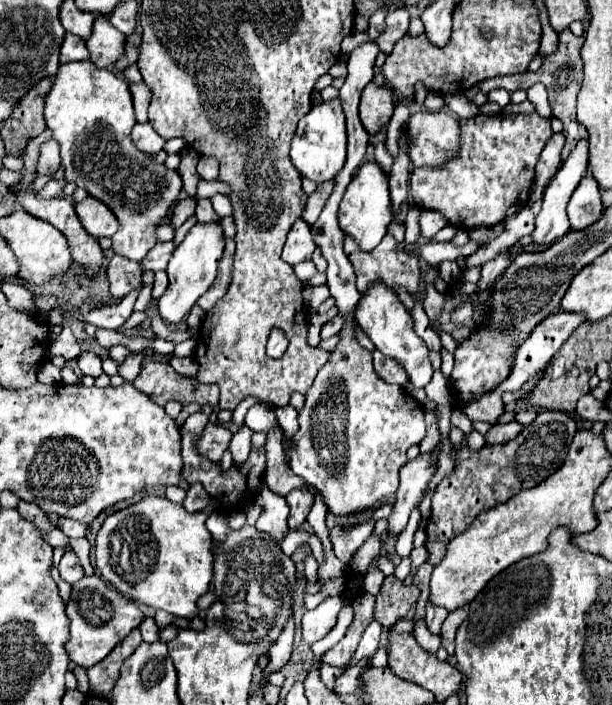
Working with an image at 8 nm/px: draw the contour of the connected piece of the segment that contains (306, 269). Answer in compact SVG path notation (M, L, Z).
M310 261L300 263L300 265L294 265L294 275L296 275L300 281L310 279L314 273L316 273L316 267L314 267Z

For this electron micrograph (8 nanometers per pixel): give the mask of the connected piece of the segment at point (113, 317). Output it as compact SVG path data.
M141 283L134 291L126 295L119 304L113 306L102 304L100 307L91 310L84 320L97 327L110 330L118 329L132 315L136 298L142 288L143 284Z

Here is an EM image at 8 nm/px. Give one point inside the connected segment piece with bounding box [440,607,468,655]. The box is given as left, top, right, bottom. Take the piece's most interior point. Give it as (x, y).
(454, 619)

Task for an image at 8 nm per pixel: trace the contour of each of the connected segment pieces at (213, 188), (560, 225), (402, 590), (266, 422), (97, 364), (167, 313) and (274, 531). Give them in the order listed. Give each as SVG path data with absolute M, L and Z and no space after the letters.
M214 179L214 181L200 181L198 183L198 193L196 197L212 197L216 193L222 193L222 195L228 195L230 197L230 189L226 183L220 183L220 179Z
M580 139L576 143L576 147L572 149L570 157L560 165L558 173L546 185L546 193L544 193L544 201L542 201L542 211L536 217L536 231L532 233L532 241L534 243L554 243L554 241L558 241L562 235L566 235L570 231L568 215L566 215L566 205L568 205L574 189L578 187L578 183L586 177L586 171L588 171L588 141Z
M394 575L386 577L380 587L380 593L376 595L374 619L384 629L390 629L398 619L406 617L410 607L416 603L418 595L420 595L420 589L416 585L406 585Z
M257 403L248 409L245 416L245 425L248 425L252 431L260 431L265 434L276 426L279 428L274 407L266 403Z
M82 353L78 357L78 367L84 375L92 375L92 377L100 377L102 375L102 359L94 353Z
M196 223L188 231L188 235L178 245L178 249L174 251L174 255L168 263L166 273L168 273L170 283L164 291L164 295L158 299L160 315L164 321L176 325L190 313L190 309L194 307L198 297L202 293L206 293L208 287L212 285L212 281L216 279L216 269L218 269L222 251L224 251L224 231L222 231L220 223Z
M264 483L256 495L256 503L262 507L262 515L256 523L256 529L262 533L268 533L276 545L284 539L288 529L288 503L282 495L272 493Z

